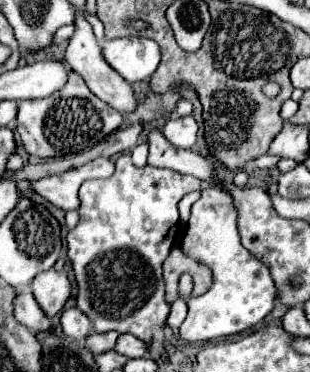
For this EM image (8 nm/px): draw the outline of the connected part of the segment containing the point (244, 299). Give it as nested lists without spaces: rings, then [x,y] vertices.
[[[204,189],[202,197],[192,205],[192,217],[184,231],[182,251],[188,257],[210,267],[214,277],[212,287],[202,297],[192,297],[193,280],[189,274],[185,273],[180,277],[181,298],[185,298],[188,303],[188,317],[180,325],[180,337],[184,341],[198,343],[242,333],[270,313],[276,295],[274,281],[268,267],[254,259],[250,251],[242,247],[240,235],[236,231],[236,211],[224,191]]]

